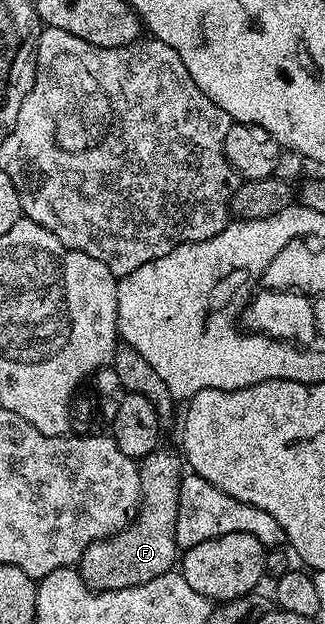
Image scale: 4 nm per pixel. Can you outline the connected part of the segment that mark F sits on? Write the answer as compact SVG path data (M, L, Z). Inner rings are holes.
M160 446L138 461L141 499L135 519L114 536L106 536L90 544L79 559L77 567L80 578L97 592L141 586L145 582L153 582L153 578L161 578L161 574L176 567L181 552L175 544L177 502L179 483L183 480L185 468L180 457L166 452L165 448Z

